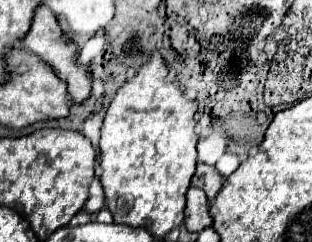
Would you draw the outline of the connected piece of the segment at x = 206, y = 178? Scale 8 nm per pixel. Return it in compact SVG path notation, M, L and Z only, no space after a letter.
M197 163L197 173L195 173L195 179L193 179L193 185L203 189L209 197L209 201L215 199L215 195L219 193L219 189L223 187L223 177L219 175L219 171L211 165L203 165L203 163Z

